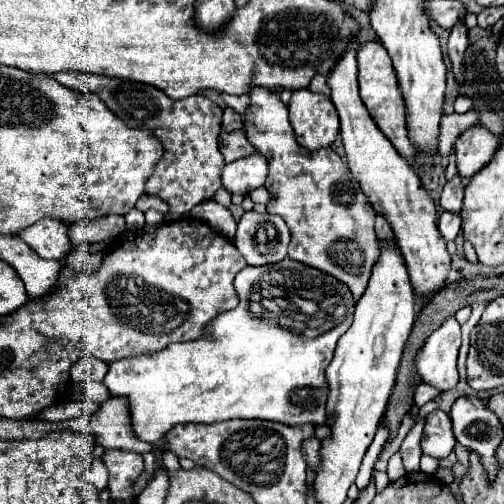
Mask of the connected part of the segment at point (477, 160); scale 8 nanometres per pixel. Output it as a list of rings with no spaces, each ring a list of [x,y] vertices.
[[[472,126],[462,132],[456,140],[454,154],[456,154],[456,168],[460,176],[474,176],[484,164],[490,162],[498,148],[498,138],[490,134],[486,128]]]

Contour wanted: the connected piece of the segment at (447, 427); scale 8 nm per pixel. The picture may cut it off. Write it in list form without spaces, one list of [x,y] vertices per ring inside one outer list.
[[[434,410],[426,416],[424,434],[422,434],[422,452],[432,458],[446,458],[456,444],[456,438],[452,434],[452,422],[450,416],[442,410]]]

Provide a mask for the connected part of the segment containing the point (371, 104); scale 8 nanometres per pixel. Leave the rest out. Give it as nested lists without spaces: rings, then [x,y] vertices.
[[[374,40],[374,42],[364,42],[358,46],[358,84],[360,84],[360,98],[364,102],[364,106],[368,108],[372,120],[376,122],[376,126],[386,134],[386,138],[394,144],[394,148],[408,158],[414,164],[414,146],[408,140],[408,132],[406,132],[406,120],[404,120],[404,102],[398,90],[398,82],[396,82],[396,74],[390,62],[390,56],[386,52],[386,48],[382,46],[382,42]]]

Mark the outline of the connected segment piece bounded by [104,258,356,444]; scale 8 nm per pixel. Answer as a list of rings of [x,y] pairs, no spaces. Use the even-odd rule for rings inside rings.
[[[284,258],[282,262],[278,264],[268,264],[268,266],[246,266],[244,270],[238,272],[236,280],[234,280],[234,288],[238,292],[238,298],[240,298],[240,304],[230,310],[230,312],[222,312],[216,316],[216,320],[212,320],[212,324],[208,326],[208,336],[204,336],[202,340],[192,340],[192,342],[180,342],[180,344],[170,344],[170,348],[162,350],[162,352],[156,352],[152,356],[138,356],[138,358],[126,358],[126,360],[116,360],[110,364],[110,370],[104,378],[104,384],[106,388],[110,390],[112,396],[126,396],[128,402],[130,402],[130,416],[132,416],[132,426],[134,426],[134,432],[140,440],[148,442],[148,444],[156,444],[174,424],[180,424],[180,422],[204,422],[204,424],[210,424],[210,422],[224,422],[224,420],[230,420],[230,418],[260,418],[260,420],[270,420],[270,422],[280,422],[280,424],[286,424],[286,426],[296,426],[296,424],[326,424],[326,396],[328,396],[328,384],[326,384],[326,366],[330,364],[332,360],[332,354],[334,354],[334,348],[336,348],[336,340],[350,328],[352,324],[352,314],[354,314],[354,306],[356,306],[356,300],[350,292],[350,288],[346,284],[342,284],[340,280],[336,280],[334,276],[330,274],[324,274],[320,270],[314,270],[302,262],[296,262],[296,260],[290,260],[290,258]],[[268,282],[274,282],[276,286],[292,286],[292,310],[302,310],[302,330],[300,332],[294,332],[290,328],[282,328],[276,320],[272,318],[256,318],[252,312],[250,312],[250,296],[254,292],[254,288],[264,288],[268,286]]]

